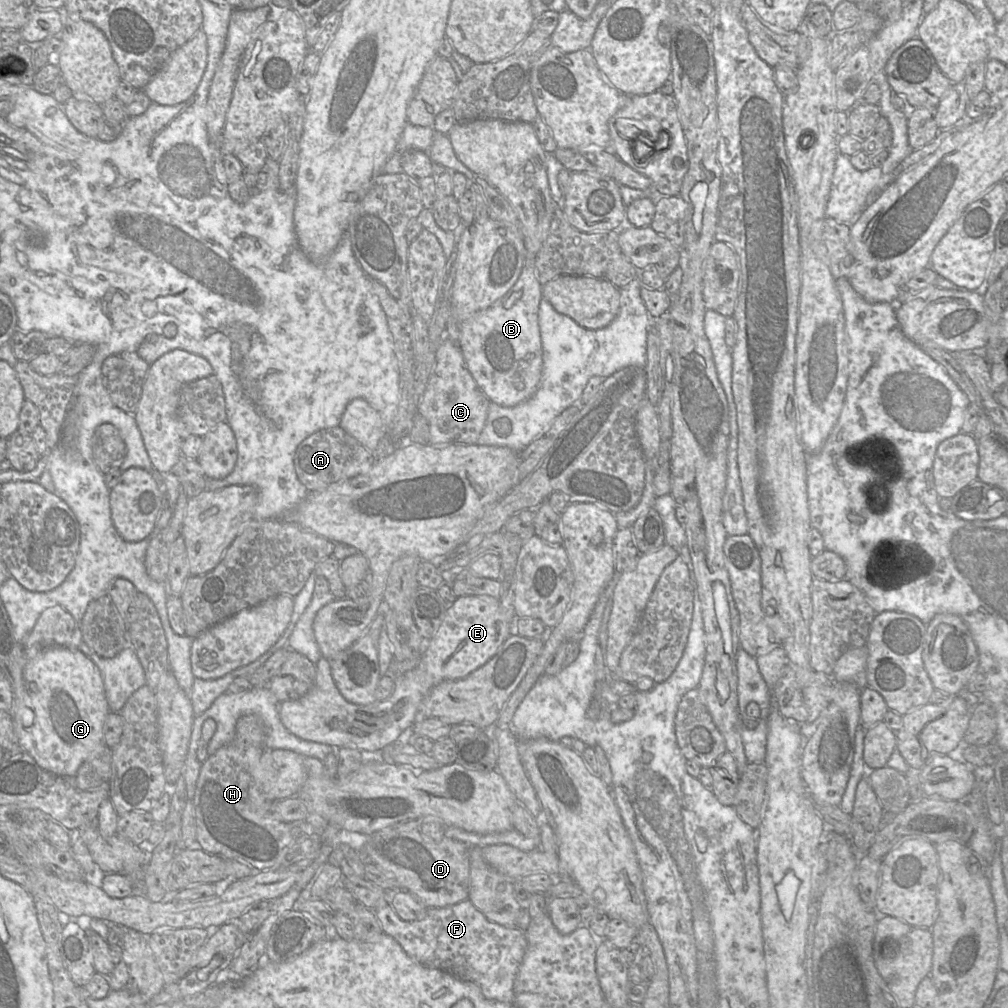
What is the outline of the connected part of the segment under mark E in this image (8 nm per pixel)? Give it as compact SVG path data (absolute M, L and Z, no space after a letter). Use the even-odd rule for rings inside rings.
M465 595L457 597L454 604L445 612L444 618L434 634L425 643L418 665L395 678L395 688L391 696L383 701L368 705L348 702L339 692L332 677L329 660L322 657L316 663L316 678L312 688L296 700L287 700L279 704L279 717L282 724L295 736L317 743L328 744L335 749L341 747L356 748L360 751L380 751L395 742L407 729L420 718L421 704L429 691L444 680L462 679L484 665L498 651L505 640L513 633L513 621L508 621L499 599L491 596Z

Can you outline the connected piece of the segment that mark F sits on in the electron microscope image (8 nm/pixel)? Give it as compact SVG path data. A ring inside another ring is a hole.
M469 899L452 906L428 908L425 915L415 921L403 921L393 910L390 900L375 909L383 934L395 940L402 950L418 963L445 970L462 981L476 984L488 1000L514 1004L514 981L527 949L524 931L489 921Z

